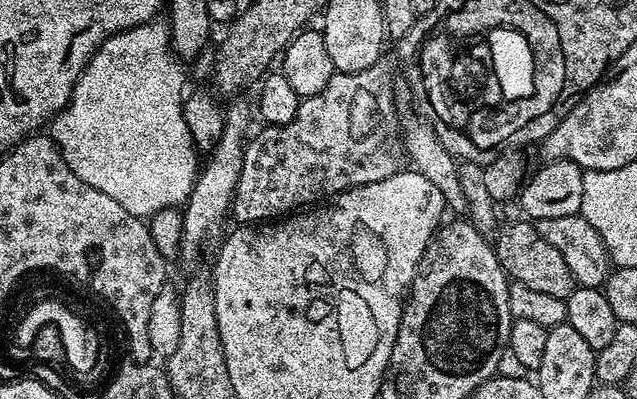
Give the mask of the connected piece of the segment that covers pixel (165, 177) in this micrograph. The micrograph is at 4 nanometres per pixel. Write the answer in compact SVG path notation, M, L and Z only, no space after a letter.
M154 19L142 25L131 27L122 33L111 35L96 49L92 59L85 64L85 69L75 83L71 99L51 122L52 139L63 155L67 167L71 167L71 171L75 171L75 175L79 175L79 179L83 179L83 183L95 187L95 191L103 191L103 195L115 199L115 203L119 203L127 211L131 211L131 215L142 219L150 219L149 217L155 216L156 213L161 213L164 209L173 209L176 205L177 208L184 206L185 200L191 195L193 184L197 182L199 172L197 150L199 149L193 143L191 131L188 129L187 123L184 122L182 102L186 99L187 88L185 89L185 69L181 65L184 65L182 58L173 52L173 47L169 44L169 26L164 20Z

